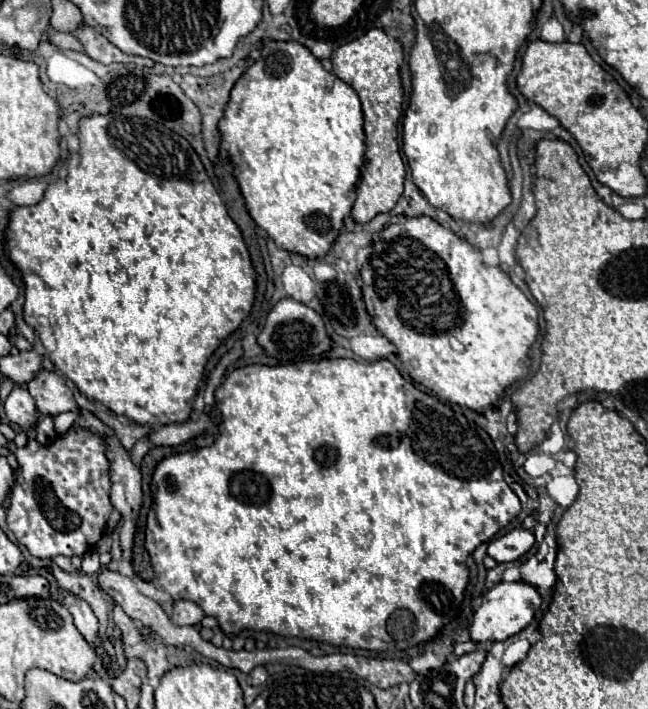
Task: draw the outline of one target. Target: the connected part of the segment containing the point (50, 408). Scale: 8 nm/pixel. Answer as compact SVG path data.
M41 368L41 372L27 386L31 396L35 398L37 410L45 416L59 416L67 410L78 413L80 410L71 388L65 384L65 378L55 370Z

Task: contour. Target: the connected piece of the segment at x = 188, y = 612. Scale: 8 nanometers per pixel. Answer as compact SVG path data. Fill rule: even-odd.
M177 600L173 604L173 616L171 620L177 626L193 626L199 624L203 620L203 610L199 610L199 606L195 606L195 602L191 600Z

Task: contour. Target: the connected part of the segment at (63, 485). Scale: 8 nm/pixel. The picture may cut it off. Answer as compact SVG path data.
M69 428L63 438L57 436L49 444L39 444L33 438L15 450L19 470L7 524L33 556L43 560L59 554L83 556L95 548L113 510L109 500L111 466L105 452L105 440L87 428Z

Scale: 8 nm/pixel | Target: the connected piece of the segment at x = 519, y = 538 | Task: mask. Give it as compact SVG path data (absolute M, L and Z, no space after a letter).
M515 528L509 534L495 538L489 544L489 556L495 558L497 562L515 562L519 560L529 548L535 544L535 536L531 530L525 528Z

